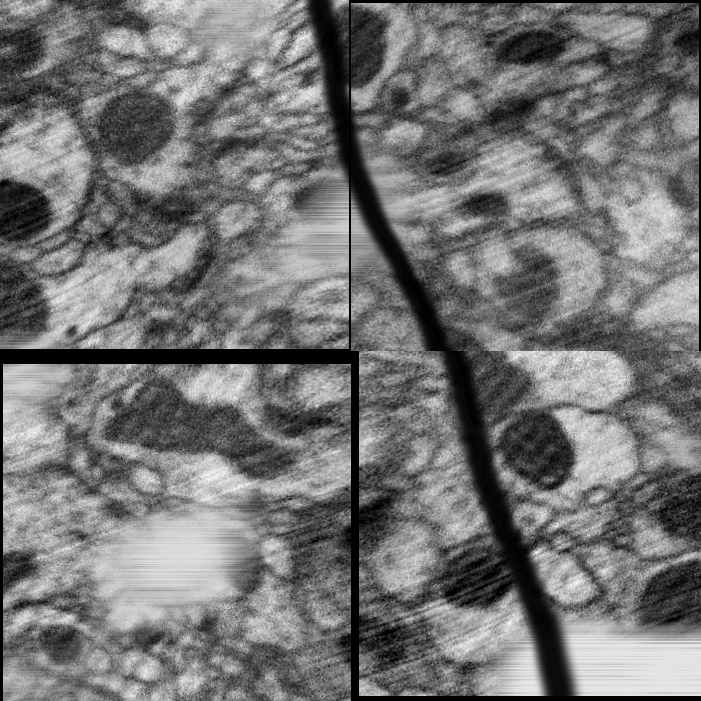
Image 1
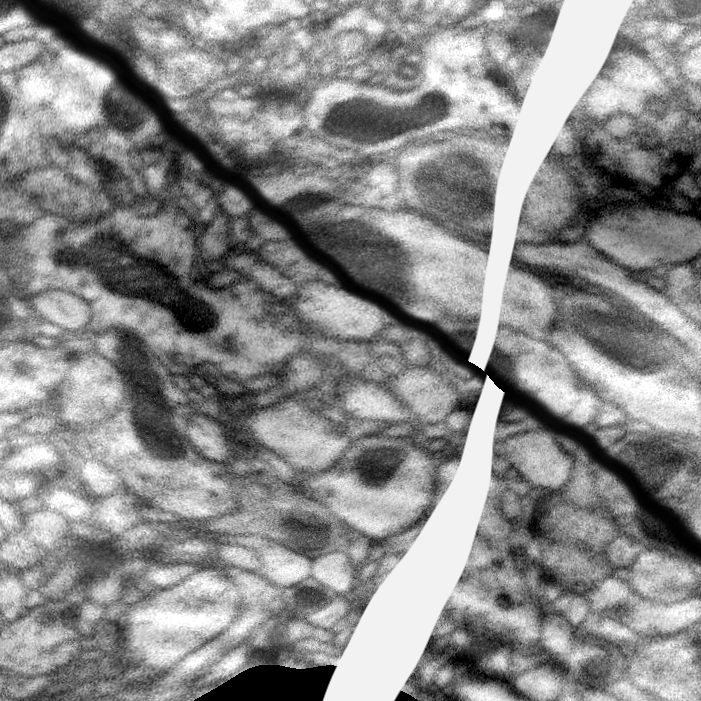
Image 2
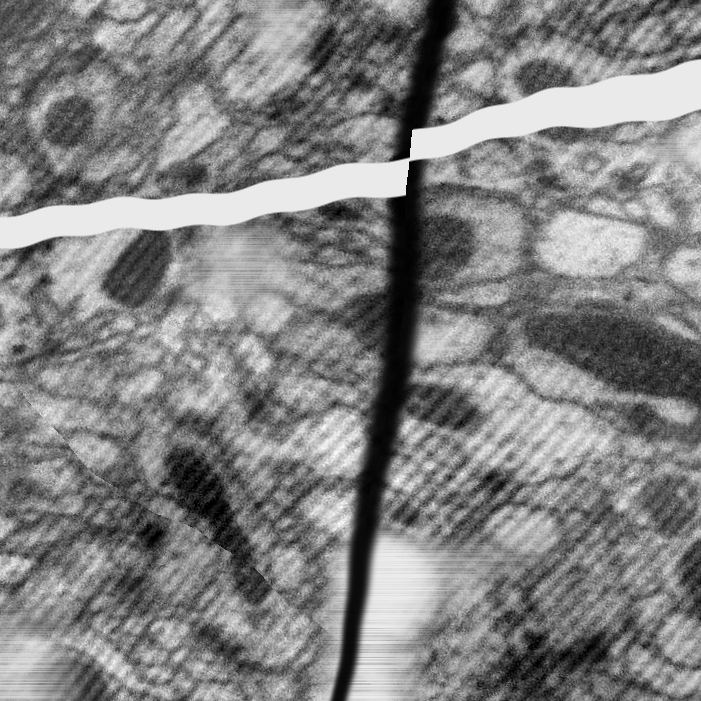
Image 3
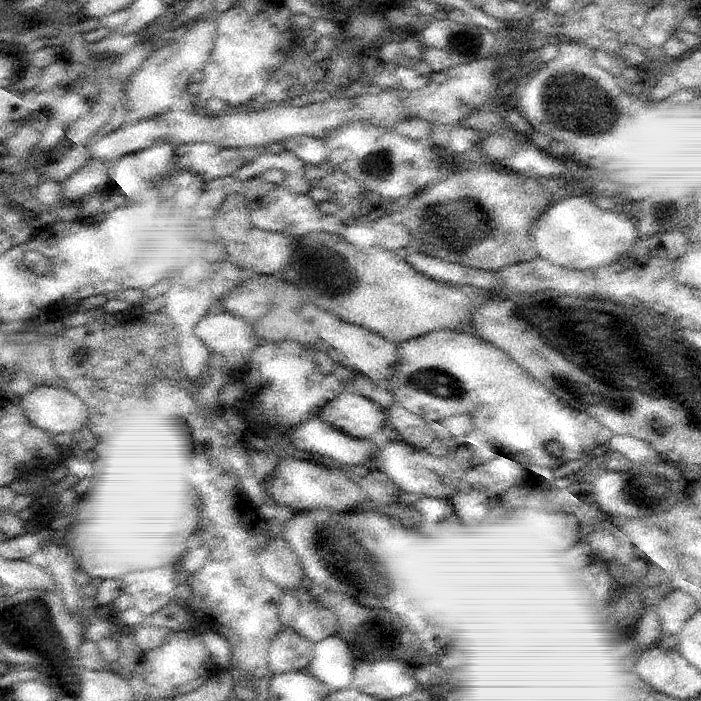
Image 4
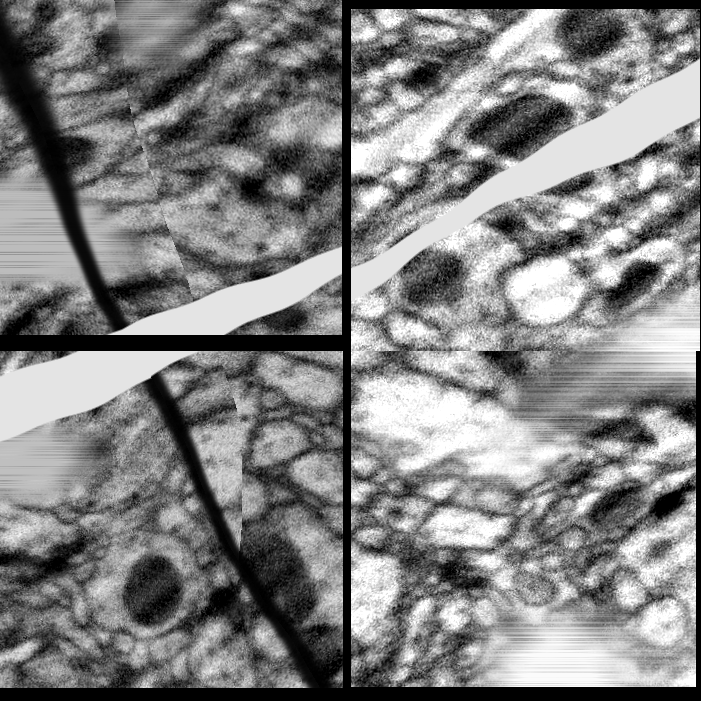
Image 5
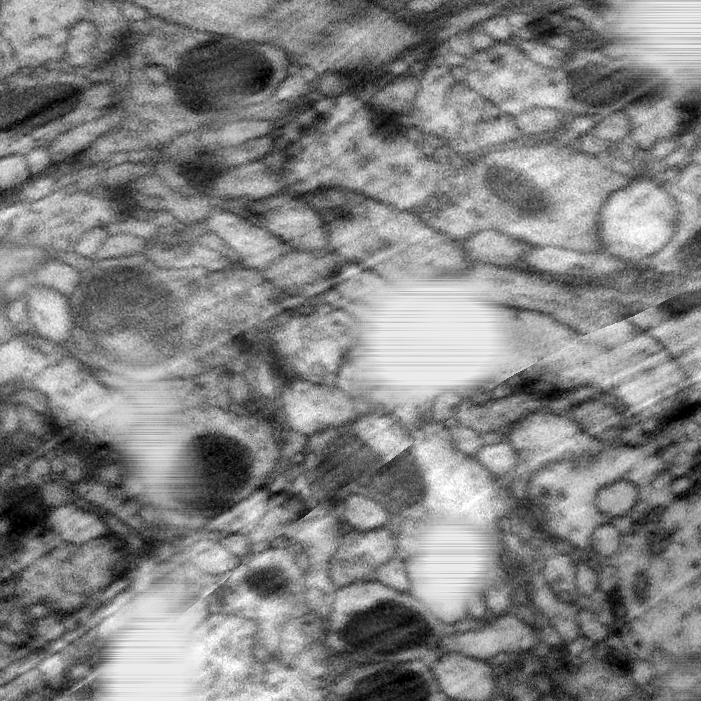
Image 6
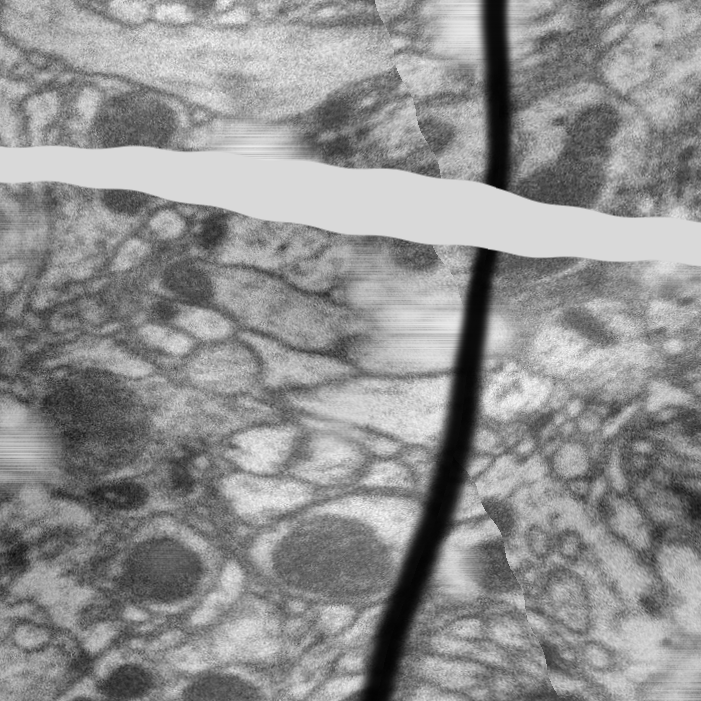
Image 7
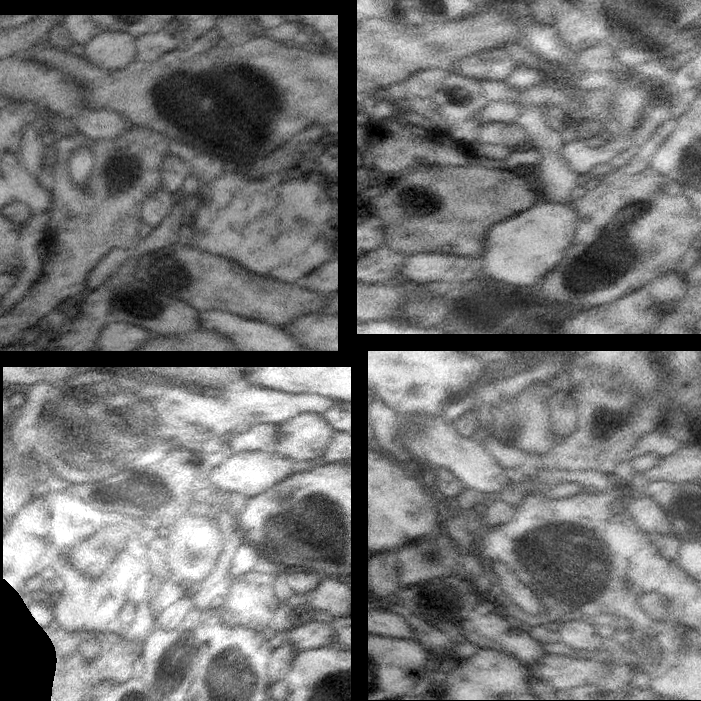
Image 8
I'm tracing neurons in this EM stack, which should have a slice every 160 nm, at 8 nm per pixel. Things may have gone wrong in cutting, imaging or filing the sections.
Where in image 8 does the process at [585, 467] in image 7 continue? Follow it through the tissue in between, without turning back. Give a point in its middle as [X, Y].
[650, 516]

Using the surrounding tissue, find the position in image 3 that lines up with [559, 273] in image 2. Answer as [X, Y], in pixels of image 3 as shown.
[541, 302]

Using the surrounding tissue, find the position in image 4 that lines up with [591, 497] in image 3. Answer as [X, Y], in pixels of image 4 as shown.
[583, 486]

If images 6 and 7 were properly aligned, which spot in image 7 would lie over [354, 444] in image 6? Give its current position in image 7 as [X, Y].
[348, 533]

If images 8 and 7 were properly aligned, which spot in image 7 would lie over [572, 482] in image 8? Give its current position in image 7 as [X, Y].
[498, 449]

